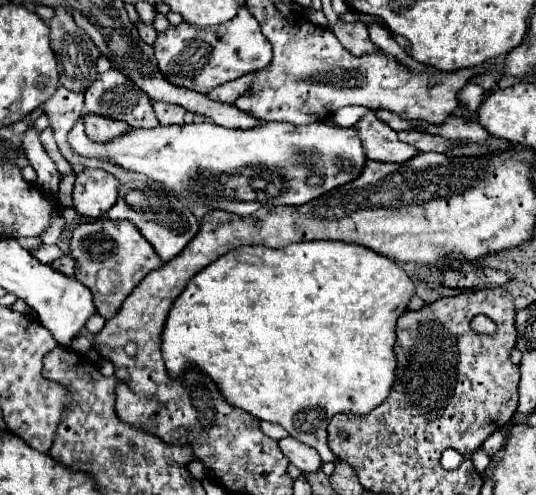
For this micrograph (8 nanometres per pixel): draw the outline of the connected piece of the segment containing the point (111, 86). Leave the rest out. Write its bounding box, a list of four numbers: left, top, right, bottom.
[84,69,160,127]

